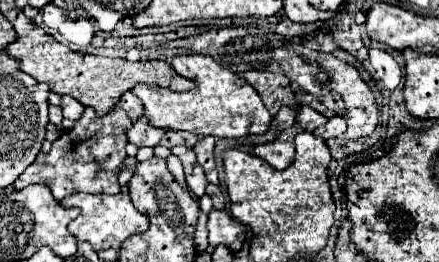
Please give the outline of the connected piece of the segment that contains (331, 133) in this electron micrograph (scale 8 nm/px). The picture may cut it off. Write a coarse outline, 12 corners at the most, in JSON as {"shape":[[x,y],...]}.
{"shape":[[333,116],[319,132],[323,140],[337,138],[347,128],[341,116]]}

